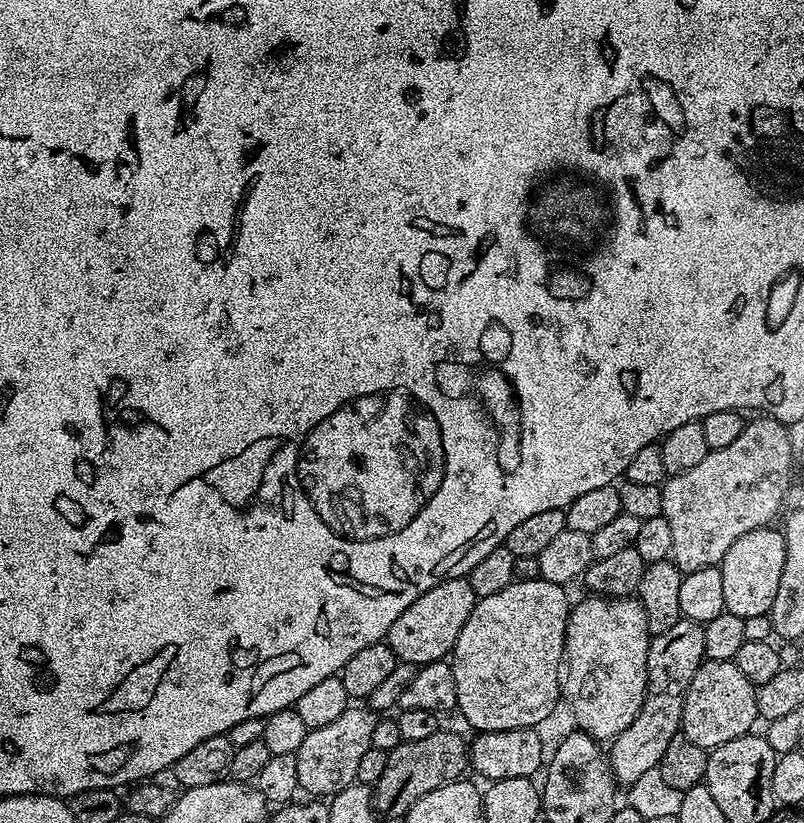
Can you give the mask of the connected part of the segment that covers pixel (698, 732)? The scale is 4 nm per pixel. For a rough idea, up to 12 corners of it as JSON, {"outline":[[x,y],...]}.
{"outline":[[705,659],[684,699],[682,734],[709,750],[758,724],[757,685]]}

